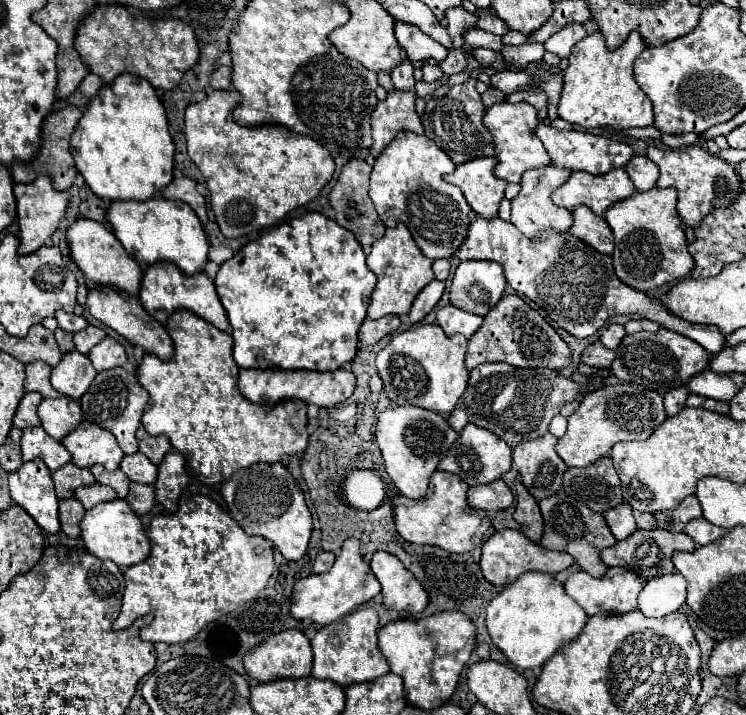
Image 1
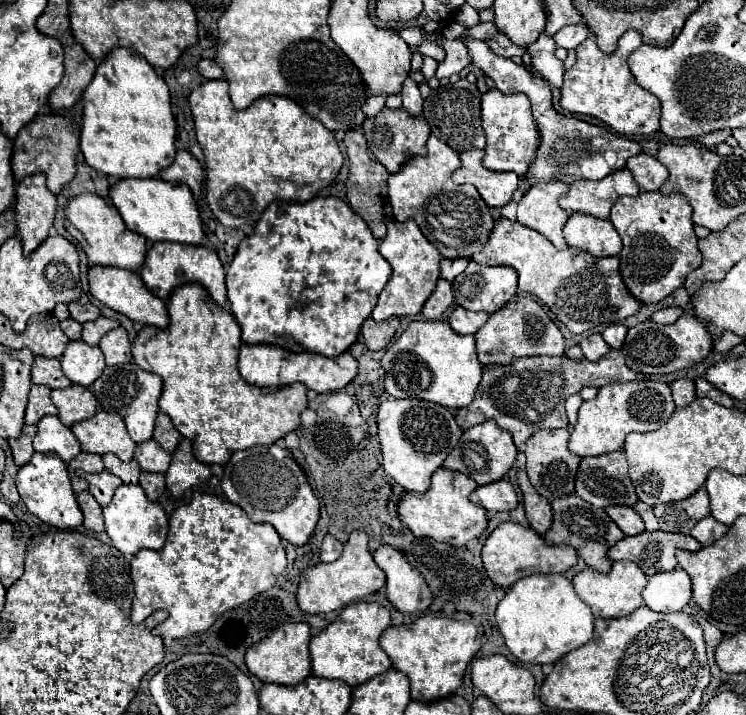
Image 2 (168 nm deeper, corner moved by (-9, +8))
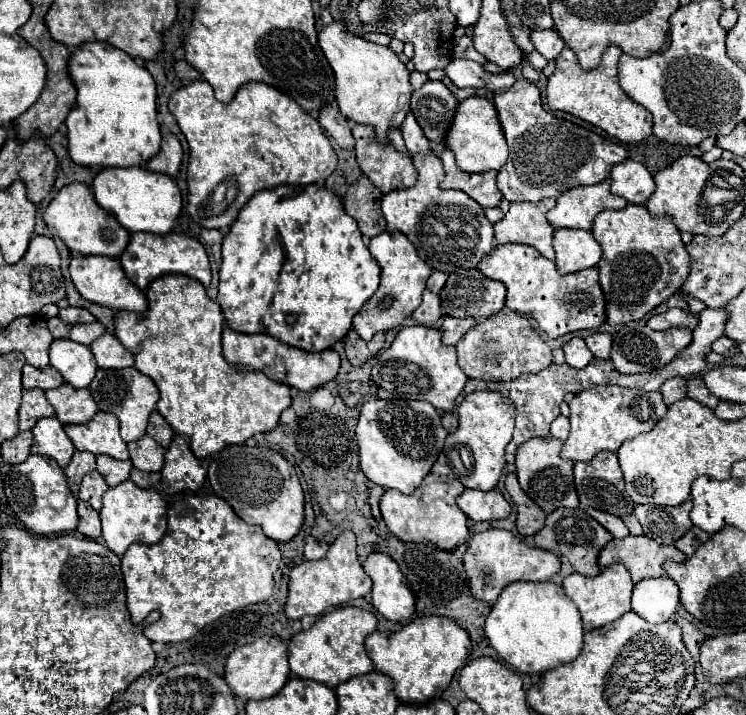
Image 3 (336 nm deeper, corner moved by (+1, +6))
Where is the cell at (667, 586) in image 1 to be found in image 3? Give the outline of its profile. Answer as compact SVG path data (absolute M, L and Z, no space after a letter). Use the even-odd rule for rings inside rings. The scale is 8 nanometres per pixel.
M667 575L641 579L635 583L631 605L637 615L651 623L669 621L679 605L679 587Z

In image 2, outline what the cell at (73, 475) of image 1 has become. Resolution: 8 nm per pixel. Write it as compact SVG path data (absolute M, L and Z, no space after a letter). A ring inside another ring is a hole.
M81 451L69 465L69 477L71 477L71 483L73 483L73 491L75 493L81 493L85 489L89 489L89 483L87 479L83 477L83 473L99 473L103 471L103 459L95 453L85 453Z

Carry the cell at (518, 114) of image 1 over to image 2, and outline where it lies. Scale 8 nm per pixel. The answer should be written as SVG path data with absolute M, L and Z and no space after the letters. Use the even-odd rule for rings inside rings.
M489 89L481 97L481 123L487 139L483 149L485 151L483 167L491 171L513 171L517 175L525 175L539 147L539 131L531 117L531 103L527 95L523 93L503 95L497 89Z

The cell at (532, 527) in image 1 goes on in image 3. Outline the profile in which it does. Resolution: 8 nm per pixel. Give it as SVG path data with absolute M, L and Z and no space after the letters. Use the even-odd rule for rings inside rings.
M515 473L507 475L505 489L517 507L517 531L523 537L535 535L545 525L545 511L533 499L529 499L527 493L519 487Z

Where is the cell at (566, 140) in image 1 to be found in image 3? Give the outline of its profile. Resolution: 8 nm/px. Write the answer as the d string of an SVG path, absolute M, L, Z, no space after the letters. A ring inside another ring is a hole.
M517 79L513 87L505 91L497 91L493 95L493 103L497 107L503 133L509 141L509 161L497 175L497 187L507 201L541 201L545 197L559 197L571 187L595 185L609 177L613 165L627 159L627 149L623 145L613 143L589 129L583 129L571 121L547 113L541 105L539 89L527 79Z

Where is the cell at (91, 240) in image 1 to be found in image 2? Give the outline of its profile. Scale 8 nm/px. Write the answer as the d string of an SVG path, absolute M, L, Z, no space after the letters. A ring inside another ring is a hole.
M83 193L73 197L65 207L65 229L73 239L85 241L83 251L87 253L91 265L111 265L111 267L139 271L139 267L145 261L147 239L143 239L139 233L129 231L119 211L115 211L115 207L109 205L99 195Z

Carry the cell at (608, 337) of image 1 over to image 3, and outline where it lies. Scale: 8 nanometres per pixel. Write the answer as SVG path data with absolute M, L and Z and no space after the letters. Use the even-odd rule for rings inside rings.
M593 333L585 339L585 343L595 357L609 359L609 351L611 351L611 335L609 333Z

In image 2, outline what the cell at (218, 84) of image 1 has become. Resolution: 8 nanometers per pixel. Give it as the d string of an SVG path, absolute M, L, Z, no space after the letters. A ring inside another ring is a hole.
M201 59L201 61L197 63L197 71L199 71L199 75L203 75L205 79L223 79L223 77L225 77L223 71L221 71L221 67L219 67L215 61L211 61L211 59Z

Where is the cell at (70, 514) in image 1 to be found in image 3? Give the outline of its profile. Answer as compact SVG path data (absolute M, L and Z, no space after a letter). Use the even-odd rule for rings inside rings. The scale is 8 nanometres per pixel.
M77 501L79 503L79 527L77 531L89 539L97 539L101 537L101 519L99 513L85 501Z

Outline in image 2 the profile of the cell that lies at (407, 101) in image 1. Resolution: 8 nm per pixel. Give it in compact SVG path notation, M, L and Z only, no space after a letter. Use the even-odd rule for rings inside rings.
M383 109L377 117L373 119L367 119L363 123L363 133L365 133L365 139L367 139L367 145L371 149L371 153L375 155L375 159L389 171L389 173L395 173L403 167L403 163L407 163L411 157L415 155L427 155L427 149L425 149L425 143L427 143L427 137L431 133L427 121L421 117L421 119L415 119L411 115L407 115L405 109L399 109L399 111L391 111L391 109Z

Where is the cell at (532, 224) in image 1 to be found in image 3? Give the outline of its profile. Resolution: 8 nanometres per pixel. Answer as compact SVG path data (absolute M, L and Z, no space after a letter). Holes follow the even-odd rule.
M555 199L537 203L511 203L505 217L493 225L497 243L527 243L533 245L543 257L555 259L551 247L553 227L547 221L547 211L553 209Z

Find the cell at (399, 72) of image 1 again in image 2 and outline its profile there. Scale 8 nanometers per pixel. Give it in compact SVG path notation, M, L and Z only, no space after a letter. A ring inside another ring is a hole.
M407 79L403 83L403 91L401 91L401 97L403 97L403 107L405 111L411 115L411 117L419 117L421 115L421 109L423 109L423 99L419 95L419 87L413 79Z

